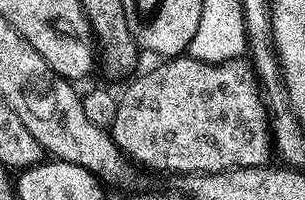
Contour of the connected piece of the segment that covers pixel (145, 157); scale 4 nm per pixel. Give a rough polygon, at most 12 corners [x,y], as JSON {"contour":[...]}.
{"contour":[[179,56],[118,94],[123,154],[177,176],[265,166],[245,57]]}

